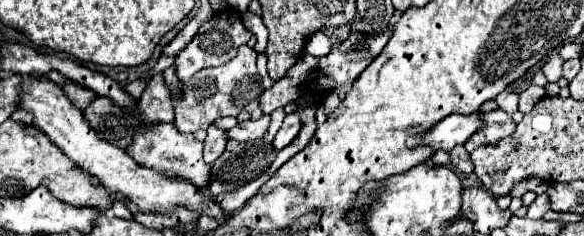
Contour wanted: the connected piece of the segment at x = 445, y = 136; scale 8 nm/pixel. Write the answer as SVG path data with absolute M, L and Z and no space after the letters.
M480 111L472 115L448 115L444 121L436 123L432 129L408 137L408 147L428 145L430 149L438 151L450 151L454 145L464 143L472 133L476 133L482 127Z

